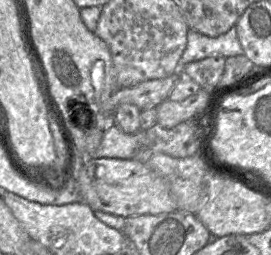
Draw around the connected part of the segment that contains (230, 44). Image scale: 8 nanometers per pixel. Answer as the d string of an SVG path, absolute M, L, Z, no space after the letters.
M236 26L218 37L209 37L189 29L186 48L179 60L179 73L183 73L183 67L186 64L210 56L228 58L243 54L244 51L237 36Z

